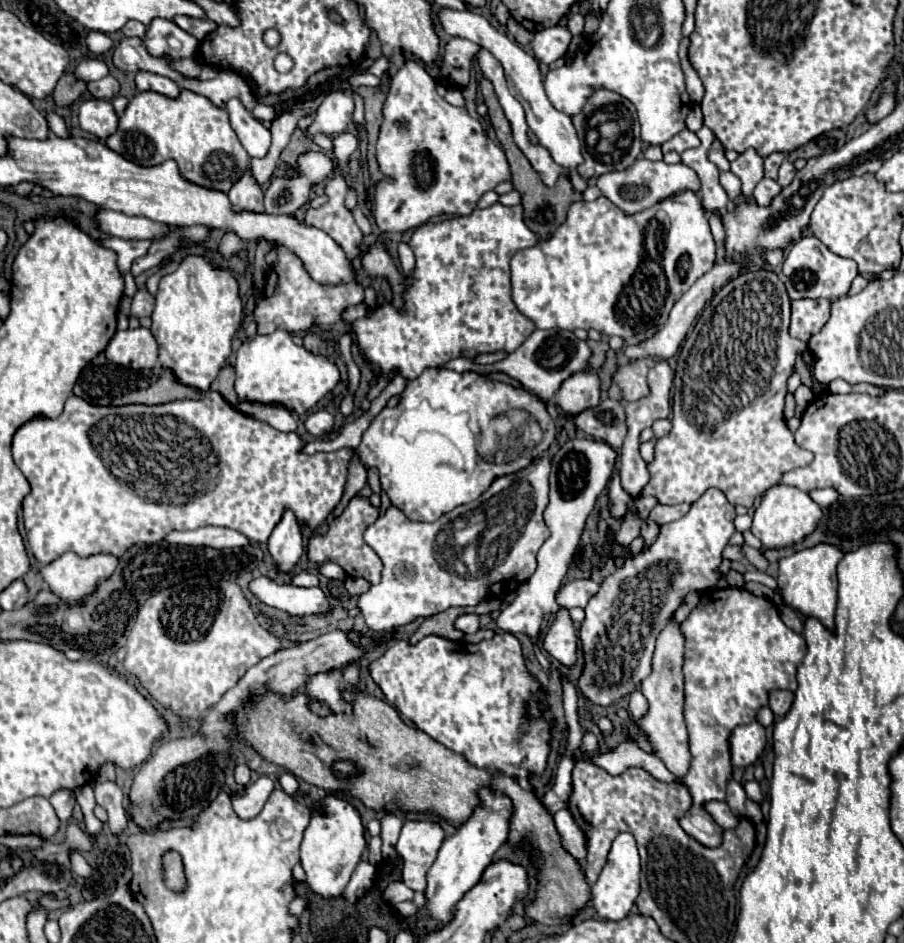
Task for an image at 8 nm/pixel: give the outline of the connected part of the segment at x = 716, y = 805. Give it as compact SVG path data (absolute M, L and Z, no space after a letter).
M708 802L704 804L704 810L714 818L714 822L722 830L732 830L738 826L738 818L734 816L734 812L728 808L726 802Z

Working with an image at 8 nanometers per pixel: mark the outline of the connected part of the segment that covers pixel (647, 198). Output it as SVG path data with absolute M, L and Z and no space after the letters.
M646 158L636 160L630 168L620 170L620 172L608 172L602 174L598 178L598 188L602 190L602 194L612 200L618 208L622 208L626 214L634 214L640 210L646 210L650 206L654 206L656 202L674 196L682 190L700 190L700 180L696 176L696 172L692 168L688 168L686 164L666 164L666 162L652 162Z

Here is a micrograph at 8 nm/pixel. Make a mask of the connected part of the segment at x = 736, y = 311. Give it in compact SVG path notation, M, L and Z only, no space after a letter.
M746 272L746 274L740 274L738 278L730 280L714 298L712 302L704 308L702 316L698 318L698 322L694 324L692 332L686 336L684 344L702 344L702 362L690 366L682 360L682 354L680 354L680 364L678 364L678 372L686 372L686 368L694 368L694 378L690 384L686 382L678 382L676 384L676 392L674 392L674 400L672 400L672 430L668 436L660 438L654 446L654 460L648 464L648 470L650 470L650 482L642 488L642 496L654 496L660 504L680 504L680 502L696 502L708 488L718 488L720 492L724 492L724 496L728 498L730 504L742 504L746 508L750 508L754 504L754 500L758 496L762 496L770 486L778 484L782 480L782 474L794 470L794 468L800 468L800 466L808 466L812 462L812 452L806 452L804 448L800 448L796 442L794 442L794 434L790 432L790 428L786 426L786 420L784 420L784 396L786 396L786 380L794 368L794 362L796 358L800 356L802 350L806 350L806 344L802 344L802 340L796 340L790 336L788 332L788 326L790 326L790 298L788 298L788 292L782 284L782 280L774 274L774 272Z

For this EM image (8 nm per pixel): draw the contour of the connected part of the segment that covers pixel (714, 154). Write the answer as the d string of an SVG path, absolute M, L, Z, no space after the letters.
M714 140L708 156L710 156L710 160L718 166L718 170L730 170L730 162L728 162L726 156L724 156L724 146L722 146L718 140Z

